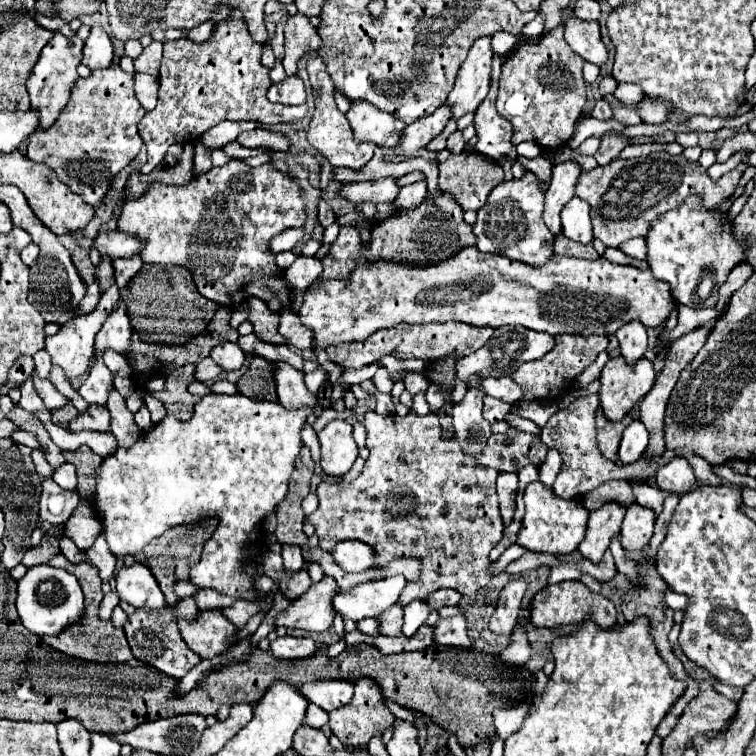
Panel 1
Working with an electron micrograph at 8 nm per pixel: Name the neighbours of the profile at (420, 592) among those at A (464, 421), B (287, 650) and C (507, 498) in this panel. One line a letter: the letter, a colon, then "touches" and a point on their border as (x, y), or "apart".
A: touches (471, 455)
B: apart
C: touches (497, 494)

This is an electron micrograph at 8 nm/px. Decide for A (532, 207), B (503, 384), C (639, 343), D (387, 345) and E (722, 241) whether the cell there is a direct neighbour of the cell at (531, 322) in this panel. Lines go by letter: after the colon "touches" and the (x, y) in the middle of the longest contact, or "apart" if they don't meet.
A: touches (513, 259)
B: apart
C: touches (632, 321)
D: touches (410, 323)
E: touches (664, 281)

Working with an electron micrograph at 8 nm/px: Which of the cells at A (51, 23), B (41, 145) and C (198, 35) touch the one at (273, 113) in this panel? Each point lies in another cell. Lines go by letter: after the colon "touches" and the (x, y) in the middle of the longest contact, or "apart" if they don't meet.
A: apart
B: touches (138, 130)
C: touches (205, 39)

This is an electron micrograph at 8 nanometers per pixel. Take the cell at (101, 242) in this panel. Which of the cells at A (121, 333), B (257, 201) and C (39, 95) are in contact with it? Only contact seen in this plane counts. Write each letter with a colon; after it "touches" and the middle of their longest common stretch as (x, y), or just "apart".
A: apart
B: touches (132, 236)
C: apart

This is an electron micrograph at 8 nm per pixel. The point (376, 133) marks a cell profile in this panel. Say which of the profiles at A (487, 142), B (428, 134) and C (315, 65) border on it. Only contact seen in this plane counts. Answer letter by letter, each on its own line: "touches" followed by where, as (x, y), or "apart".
A: apart
B: touches (400, 136)
C: touches (353, 135)

